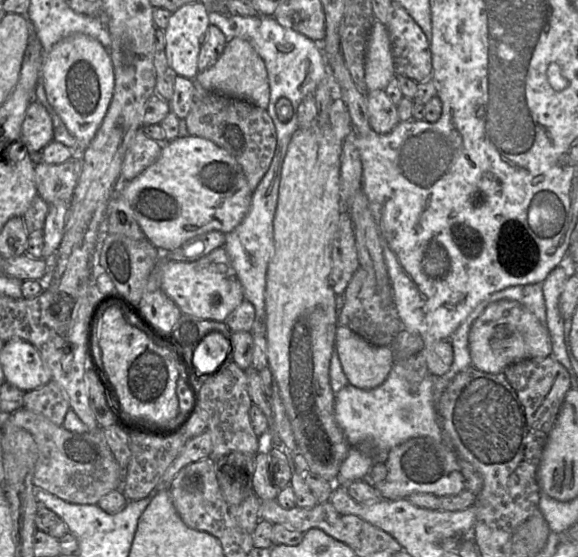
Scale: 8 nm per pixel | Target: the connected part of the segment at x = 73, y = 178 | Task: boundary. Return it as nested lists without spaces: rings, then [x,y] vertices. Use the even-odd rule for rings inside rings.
[[[73,154],[60,164],[35,164],[35,184],[38,195],[48,204],[70,201],[82,169],[79,154]]]

